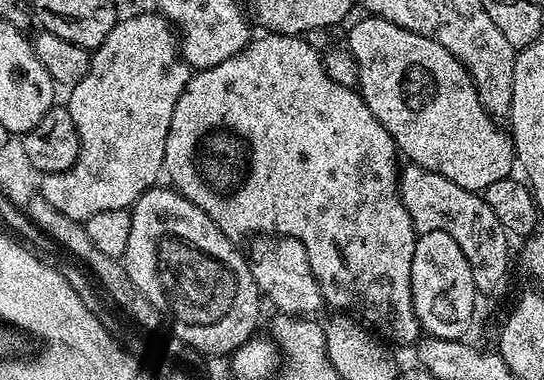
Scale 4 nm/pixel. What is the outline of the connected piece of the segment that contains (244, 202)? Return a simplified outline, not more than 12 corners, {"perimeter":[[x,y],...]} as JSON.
{"perimeter":[[303,36],[192,73],[163,157],[232,240],[421,337],[395,141]]}

